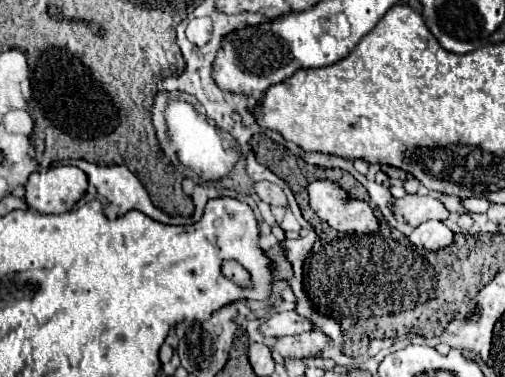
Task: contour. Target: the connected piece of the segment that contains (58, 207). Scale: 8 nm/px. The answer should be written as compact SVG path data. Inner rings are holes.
M72 165L36 171L26 183L26 203L38 213L64 213L86 193L88 179L84 171Z

